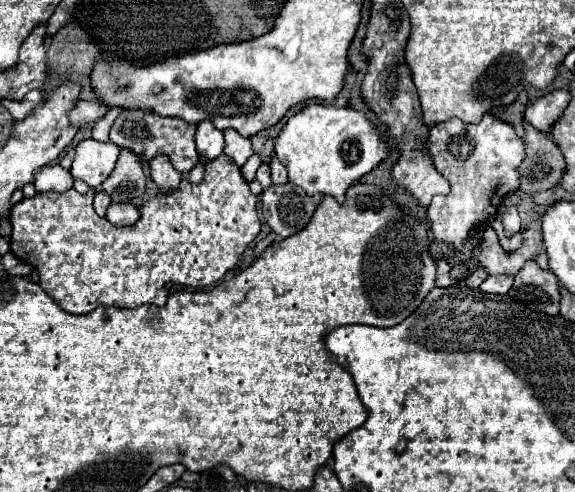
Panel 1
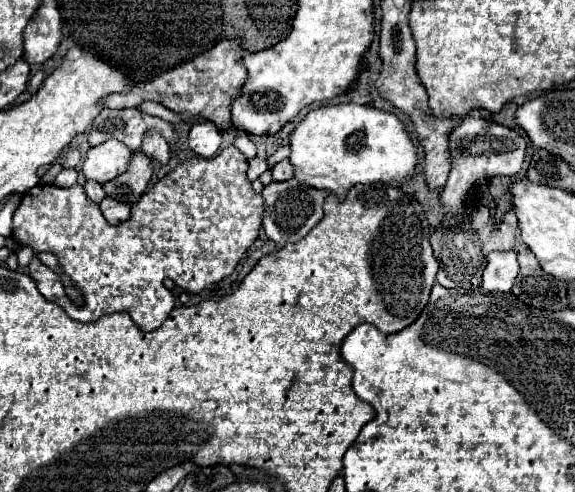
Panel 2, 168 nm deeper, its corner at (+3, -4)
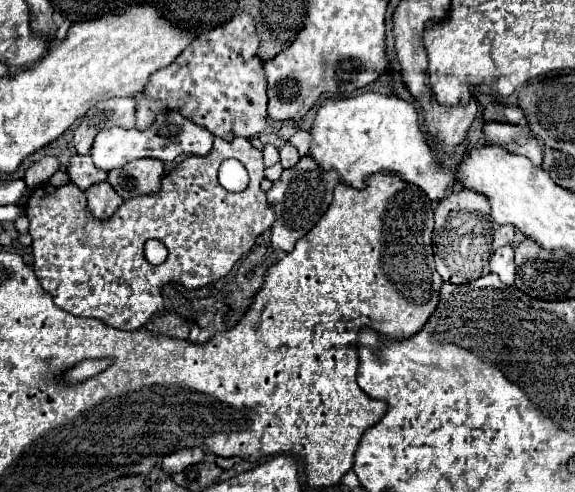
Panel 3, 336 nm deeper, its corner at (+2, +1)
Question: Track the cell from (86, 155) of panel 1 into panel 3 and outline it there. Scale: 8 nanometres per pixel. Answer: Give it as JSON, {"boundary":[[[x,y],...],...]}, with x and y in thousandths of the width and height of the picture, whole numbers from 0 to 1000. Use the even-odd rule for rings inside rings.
{"boundary":[[[296,226],[282,230],[275,238],[275,250],[261,258],[261,266],[237,266],[237,262],[212,262],[212,258],[191,258],[167,274],[157,319],[163,335],[177,348],[195,348],[202,339],[216,339],[219,331],[247,319],[271,319],[278,327],[303,327],[310,315],[362,315],[372,291],[372,274],[351,258],[334,250],[330,242],[320,242],[317,234]]]}

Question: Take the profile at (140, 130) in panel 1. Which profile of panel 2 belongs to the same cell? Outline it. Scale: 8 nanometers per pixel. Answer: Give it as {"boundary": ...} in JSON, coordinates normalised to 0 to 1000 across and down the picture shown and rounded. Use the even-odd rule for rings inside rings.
{"boundary":[[[242,220],[217,224],[179,224],[158,252],[155,297],[169,297],[190,280],[203,280],[231,305],[245,301],[245,285],[259,260],[273,260],[294,293],[308,289],[304,260],[270,236],[245,228]]]}

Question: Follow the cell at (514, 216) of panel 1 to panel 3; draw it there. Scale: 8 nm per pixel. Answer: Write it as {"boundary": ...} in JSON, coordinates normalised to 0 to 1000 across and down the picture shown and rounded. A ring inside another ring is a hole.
{"boundary":[[[803,384],[790,388],[779,400],[762,409],[762,421],[755,425],[755,526],[758,526],[758,551],[765,563],[779,575],[817,575],[824,567],[835,567],[849,555],[849,530],[859,506],[870,498],[883,498],[894,490],[894,461],[890,457],[866,457],[849,445],[852,437],[852,413],[849,400],[838,394]]]}

